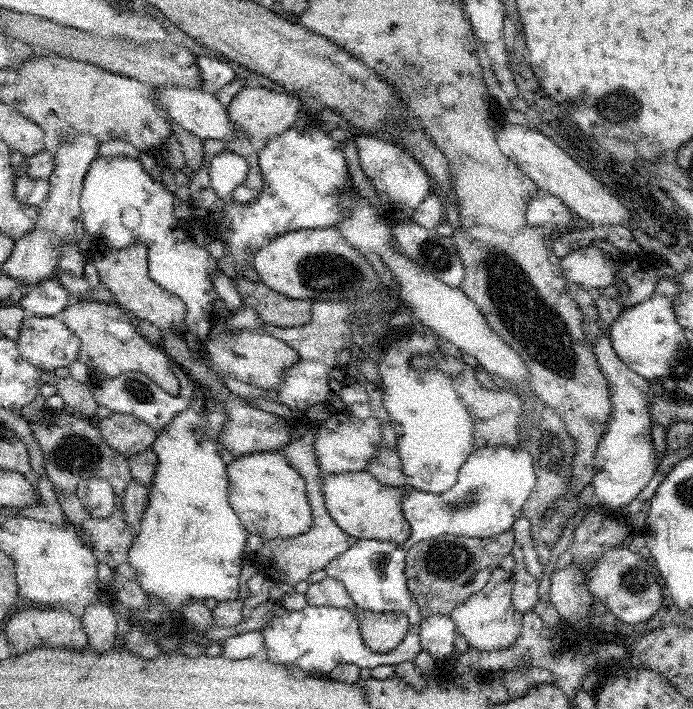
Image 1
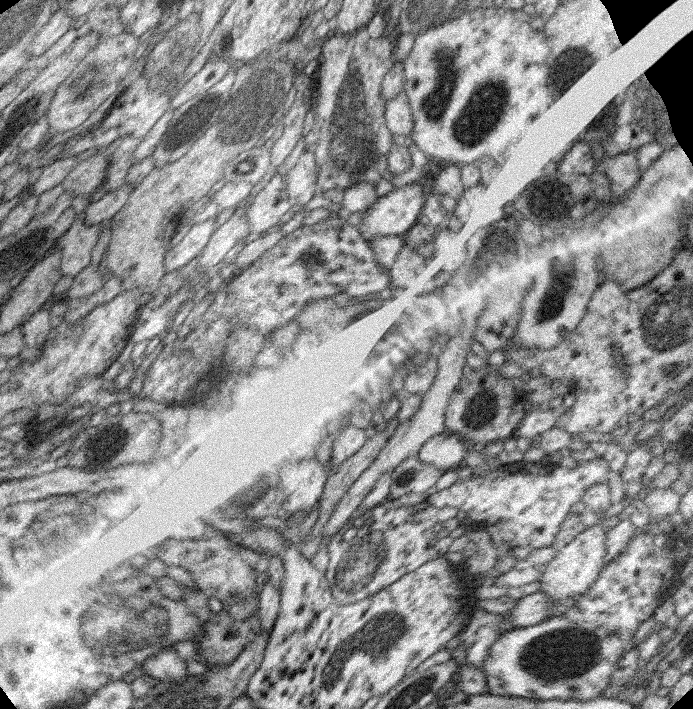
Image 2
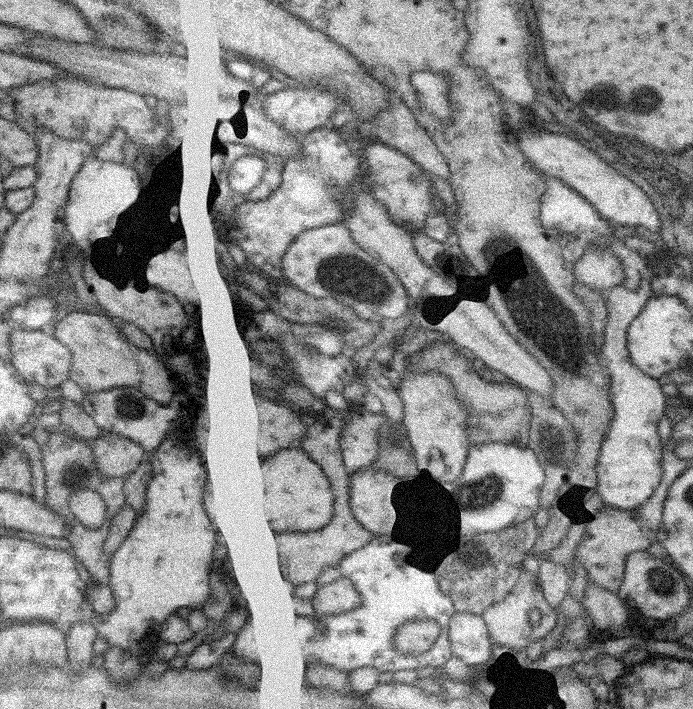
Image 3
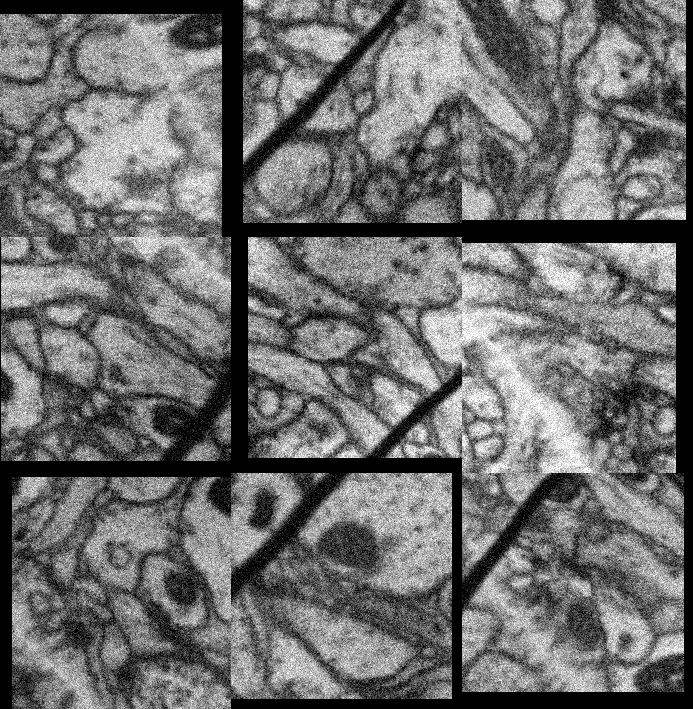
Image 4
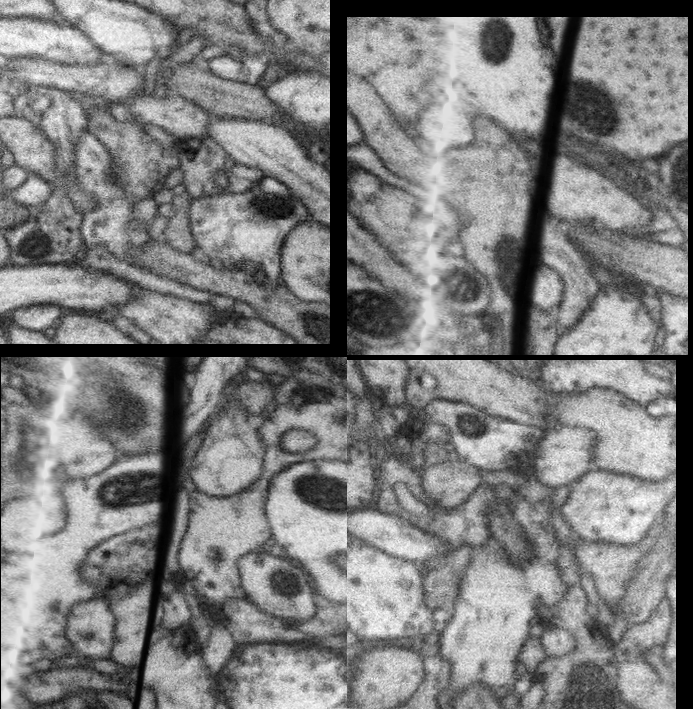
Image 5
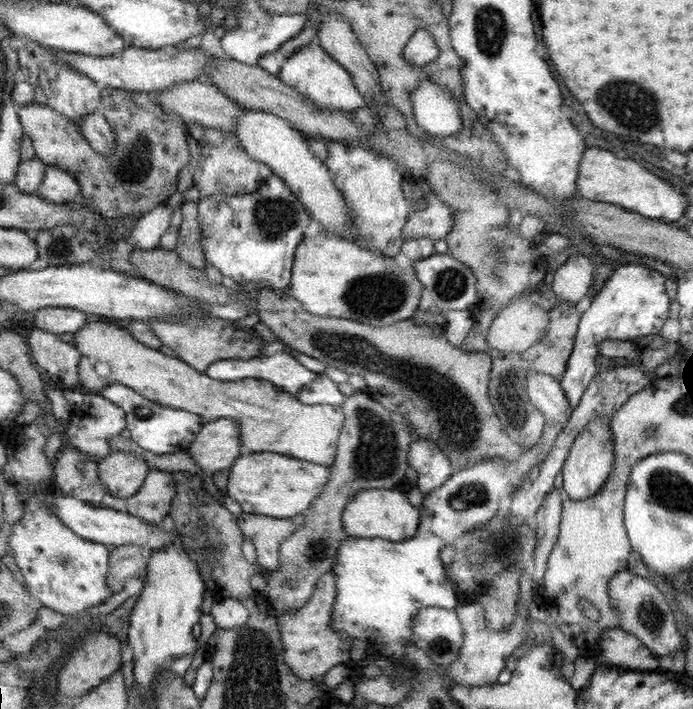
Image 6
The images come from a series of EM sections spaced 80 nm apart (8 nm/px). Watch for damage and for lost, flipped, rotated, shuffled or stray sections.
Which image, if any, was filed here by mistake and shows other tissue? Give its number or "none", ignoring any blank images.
2

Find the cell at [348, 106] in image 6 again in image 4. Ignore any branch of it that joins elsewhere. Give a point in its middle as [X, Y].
[320, 340]

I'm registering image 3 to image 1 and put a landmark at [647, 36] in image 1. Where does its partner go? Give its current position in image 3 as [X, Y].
[668, 30]

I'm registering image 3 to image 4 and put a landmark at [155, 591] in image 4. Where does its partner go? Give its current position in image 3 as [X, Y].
[639, 593]

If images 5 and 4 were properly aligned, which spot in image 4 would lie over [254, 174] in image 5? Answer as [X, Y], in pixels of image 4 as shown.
[296, 400]

